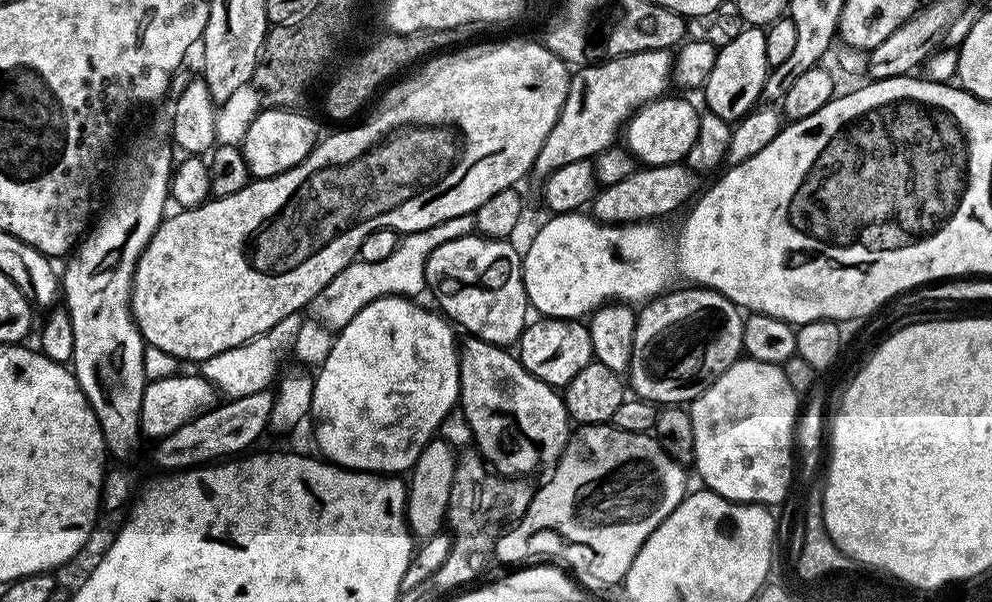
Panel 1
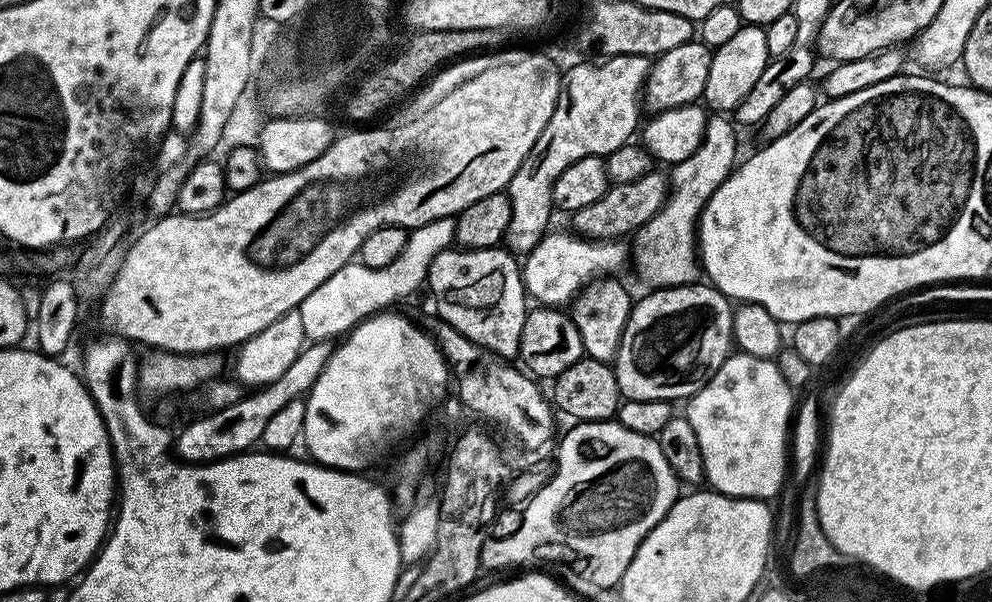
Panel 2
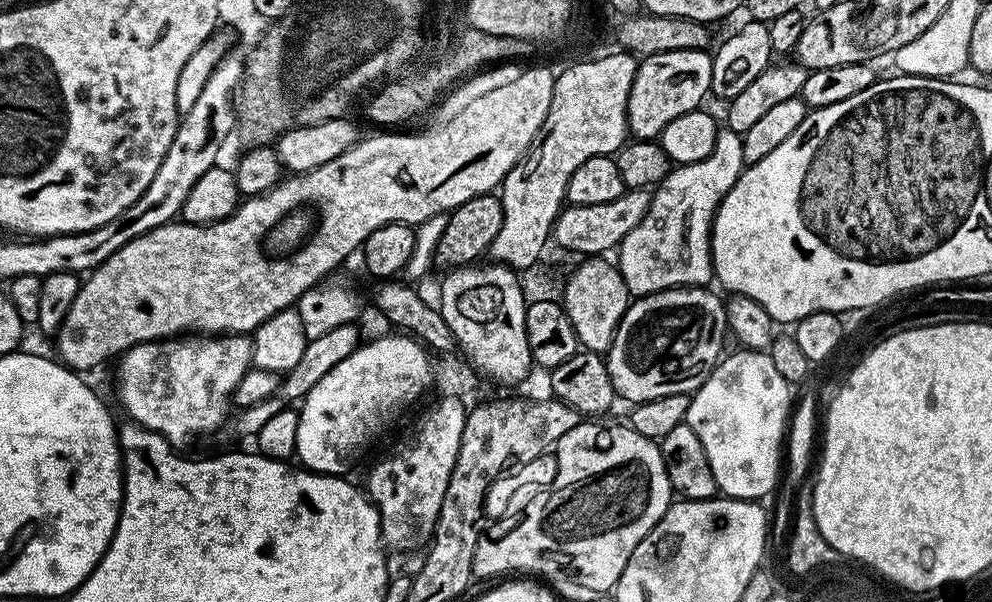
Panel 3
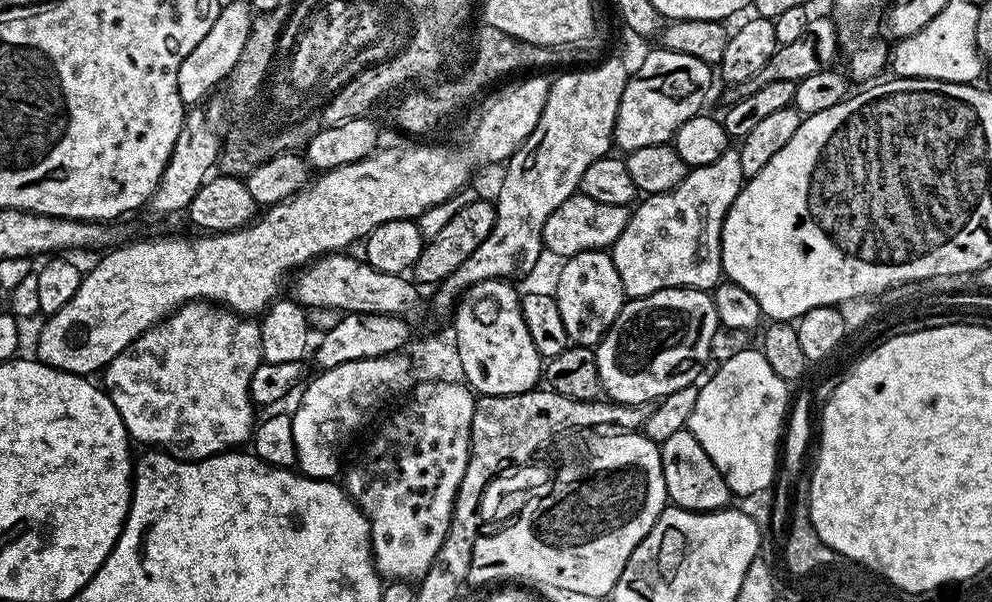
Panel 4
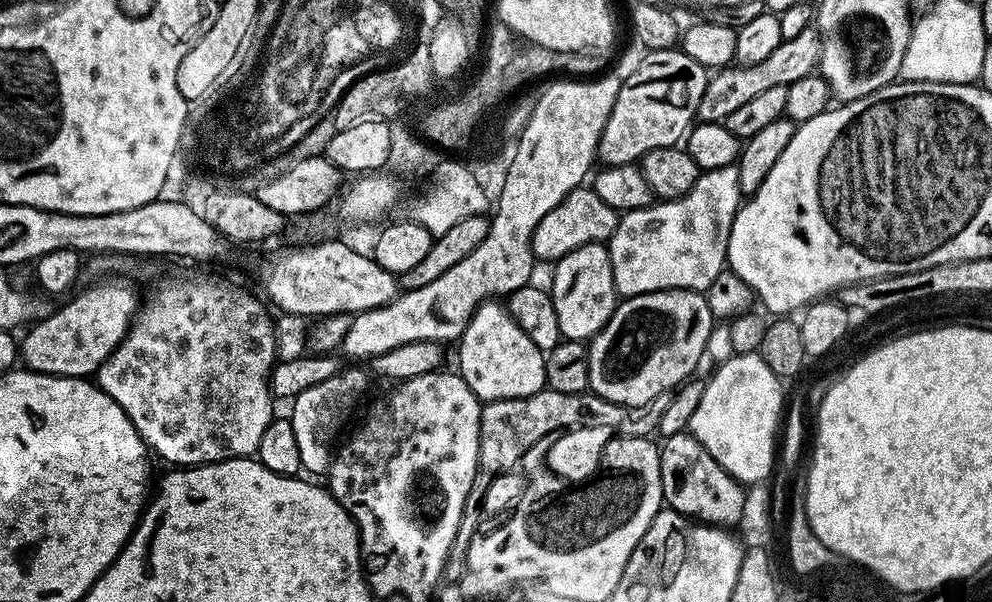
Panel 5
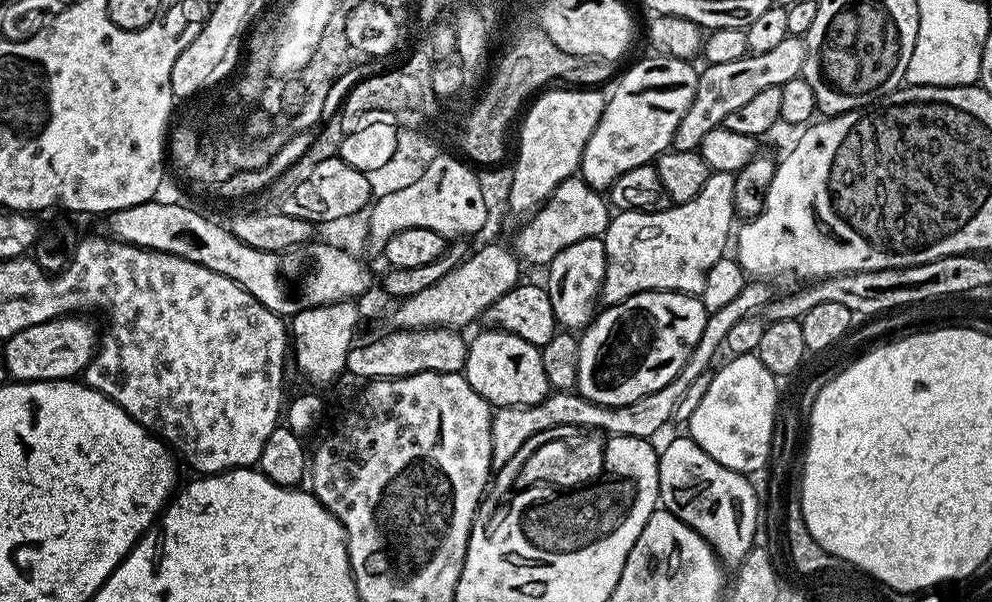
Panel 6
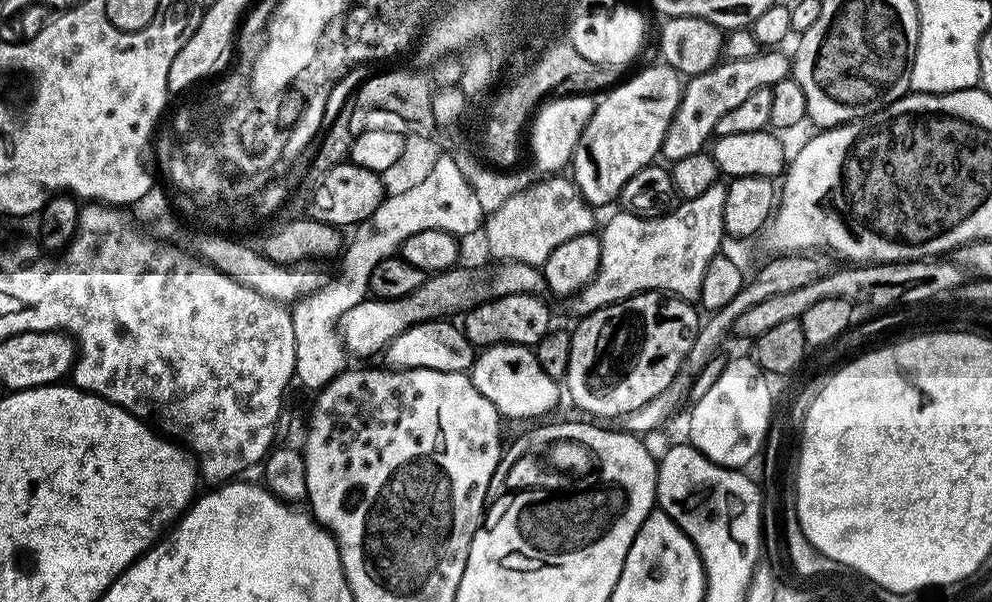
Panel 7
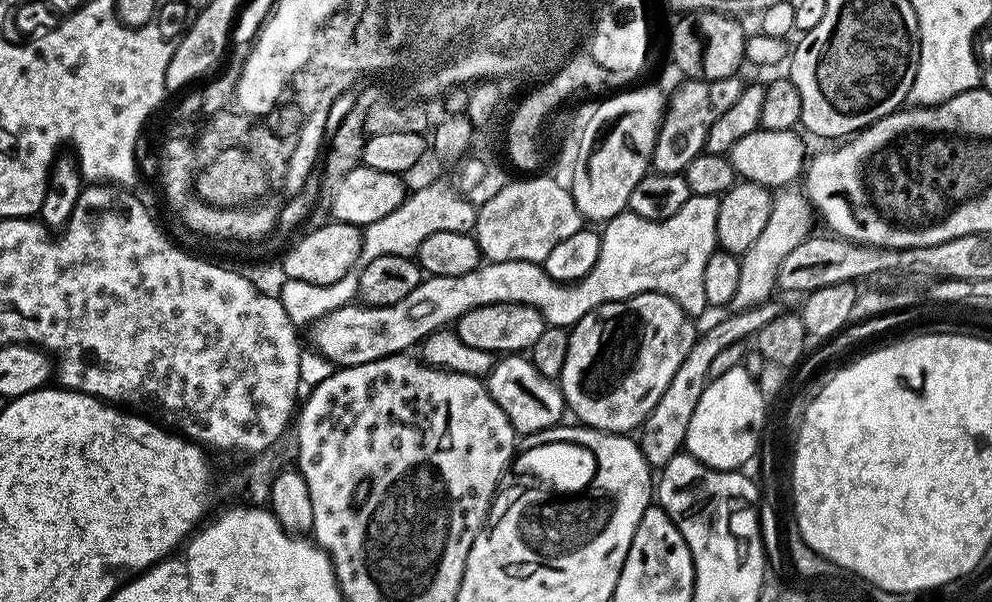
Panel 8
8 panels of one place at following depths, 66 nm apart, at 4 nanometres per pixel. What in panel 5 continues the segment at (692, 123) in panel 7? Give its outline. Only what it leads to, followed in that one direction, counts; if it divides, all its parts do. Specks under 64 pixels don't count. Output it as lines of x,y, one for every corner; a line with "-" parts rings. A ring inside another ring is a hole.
815,27
802,30
794,38
784,40
774,50
774,54
768,55
763,62
754,62
754,66
736,64
713,71
708,78
708,85
702,94
702,102
698,102
696,120
700,122
722,122
738,106
750,102
758,94
765,90
771,90
773,86
788,86
798,82
798,78
806,78
817,71
820,62
820,34

